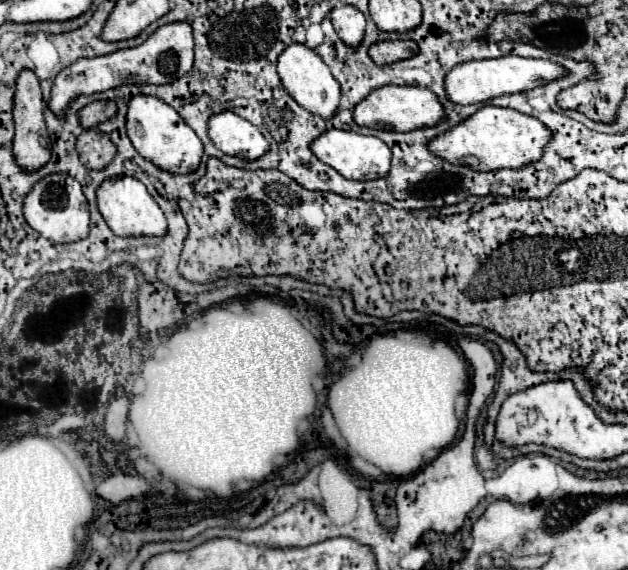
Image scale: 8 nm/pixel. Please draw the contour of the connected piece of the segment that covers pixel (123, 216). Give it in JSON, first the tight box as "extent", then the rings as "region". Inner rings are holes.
{"extent":[96,176,166,236],"region":[[[118,176],[118,178],[106,178],[98,190],[96,190],[98,210],[104,218],[104,222],[110,226],[110,230],[116,236],[162,236],[166,232],[166,218],[160,206],[154,202],[154,198],[148,194],[146,186],[130,176]]]}

